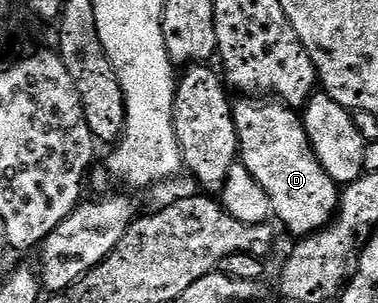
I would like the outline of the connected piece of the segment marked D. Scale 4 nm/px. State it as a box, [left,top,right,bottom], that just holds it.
[232,96,339,236]

